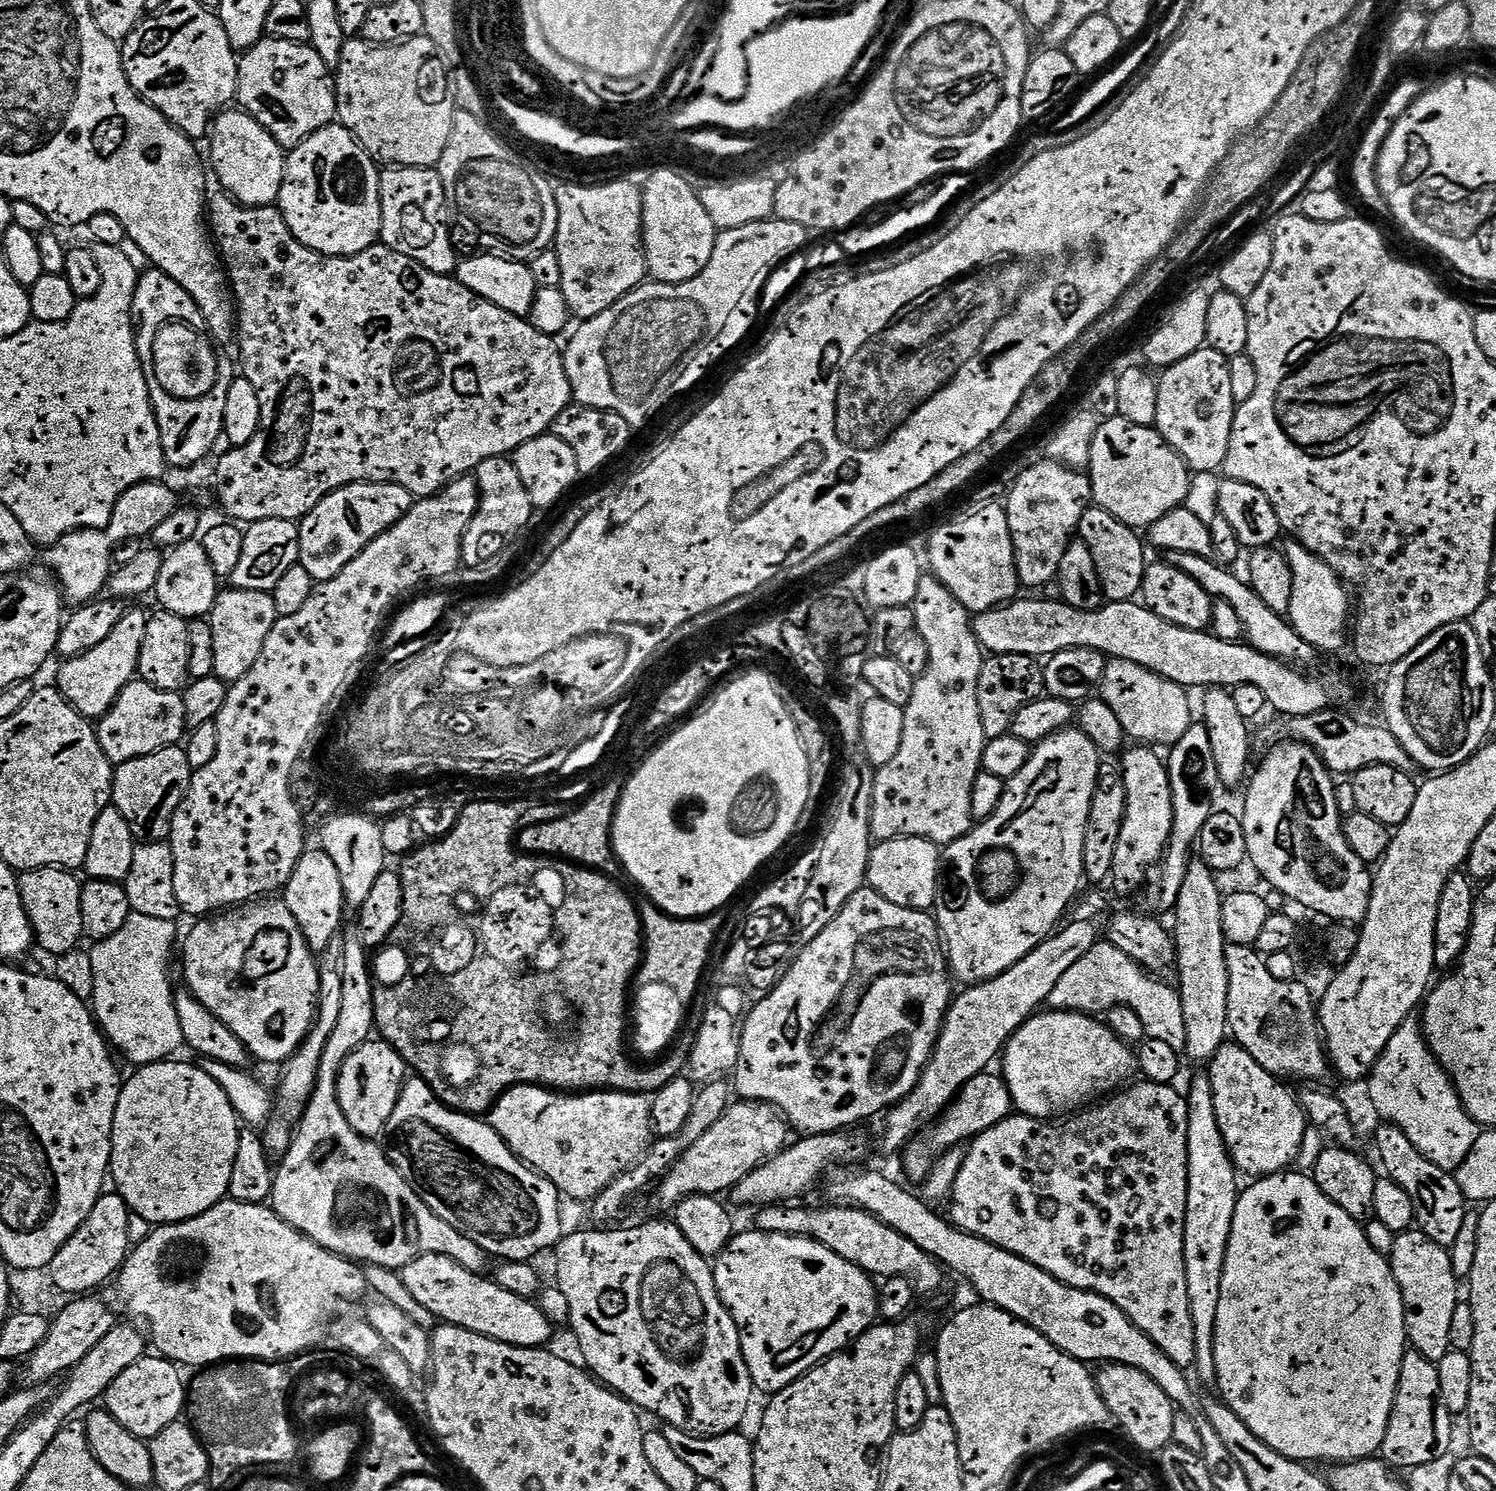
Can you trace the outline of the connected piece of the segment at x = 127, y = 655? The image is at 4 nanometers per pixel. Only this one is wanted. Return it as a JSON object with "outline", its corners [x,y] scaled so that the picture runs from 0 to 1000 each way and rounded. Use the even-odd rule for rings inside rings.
{"outline":[[[94,408],[90,410],[84,410],[79,420],[76,420],[74,428],[71,428],[71,431],[66,431],[66,433],[63,433],[59,437],[55,437],[54,440],[41,445],[40,451],[37,453],[38,457],[37,457],[39,463],[54,480],[70,480],[74,476],[75,471],[80,468],[80,463],[88,458],[92,451],[94,434],[98,425],[99,414],[100,411]]]}

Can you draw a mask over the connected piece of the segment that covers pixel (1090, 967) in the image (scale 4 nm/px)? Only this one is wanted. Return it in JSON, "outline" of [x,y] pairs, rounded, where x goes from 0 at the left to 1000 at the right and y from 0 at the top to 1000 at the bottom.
{"outline":[[[734,632],[728,639],[711,652],[711,655],[707,657],[701,668],[701,675],[705,677],[721,678],[725,680],[738,680],[747,673],[754,674],[758,677],[759,671],[762,671],[762,663],[759,663],[759,655],[762,655],[762,660],[768,660],[770,657],[759,644],[753,641],[749,635]]]}

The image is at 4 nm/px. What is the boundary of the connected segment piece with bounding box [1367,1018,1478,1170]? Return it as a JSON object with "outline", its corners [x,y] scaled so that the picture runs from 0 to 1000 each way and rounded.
{"outline":[[[942,683],[929,696],[925,708],[917,714],[914,735],[923,752],[936,757],[953,777],[963,783],[973,785],[983,774],[988,765],[988,755],[979,744],[963,712],[953,702],[951,689]]]}

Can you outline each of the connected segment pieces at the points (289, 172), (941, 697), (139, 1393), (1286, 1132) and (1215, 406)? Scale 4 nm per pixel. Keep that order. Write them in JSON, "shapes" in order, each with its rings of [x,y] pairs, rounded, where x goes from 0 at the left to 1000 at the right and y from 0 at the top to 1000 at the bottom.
{"shapes":[[[[223,82],[205,91],[199,99],[192,103],[186,139],[194,154],[205,166],[223,173],[239,172],[254,161],[254,117],[252,108],[244,102],[238,92]]],[[[620,445],[618,452],[612,454],[610,467],[604,478],[604,486],[600,503],[594,512],[588,513],[584,522],[582,559],[588,565],[614,561],[616,563],[622,563],[626,567],[633,567],[646,561],[651,555],[650,528],[656,517],[659,504],[654,468],[650,469],[650,461],[631,459],[631,456],[626,453],[626,448]]],[[[104,908],[97,909],[96,911],[82,919],[79,924],[72,930],[71,946],[87,962],[93,966],[99,967],[105,963],[111,956],[121,952],[120,946],[123,944],[123,926],[120,924],[121,918],[116,913]]],[[[819,699],[810,708],[809,724],[811,744],[821,775],[830,787],[844,790],[858,787],[867,780],[872,767],[873,749],[870,741],[830,700]]],[[[805,232],[777,247],[774,252],[772,286],[797,317],[814,316],[818,313],[825,278],[821,242],[822,239]]]]}

